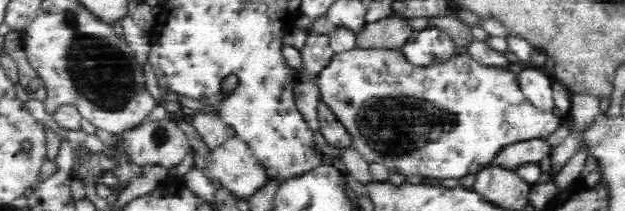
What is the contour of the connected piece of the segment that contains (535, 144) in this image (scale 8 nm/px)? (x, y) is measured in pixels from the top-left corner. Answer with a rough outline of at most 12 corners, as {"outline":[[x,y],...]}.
{"outline":[[546,138],[507,145],[492,164],[515,171],[554,155]]}

